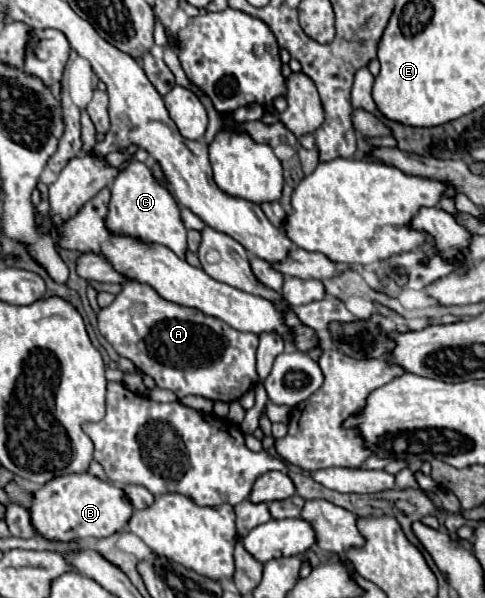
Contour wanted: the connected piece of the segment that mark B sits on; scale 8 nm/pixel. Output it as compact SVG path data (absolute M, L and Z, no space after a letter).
M89 472L73 474L73 476L57 476L57 480L49 480L43 484L33 498L31 520L37 532L41 532L49 540L71 542L73 538L105 538L119 530L123 530L133 514L133 506L125 492L97 476L89 476Z

